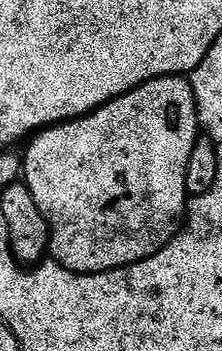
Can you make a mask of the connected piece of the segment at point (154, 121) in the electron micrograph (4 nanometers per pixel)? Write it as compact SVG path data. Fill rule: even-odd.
M183 75L151 79L90 115L39 132L27 144L28 152L23 152L22 182L34 193L48 222L51 258L67 271L97 275L129 267L162 250L180 230L188 210L186 165L190 165L190 153L201 135L196 98L191 82Z

